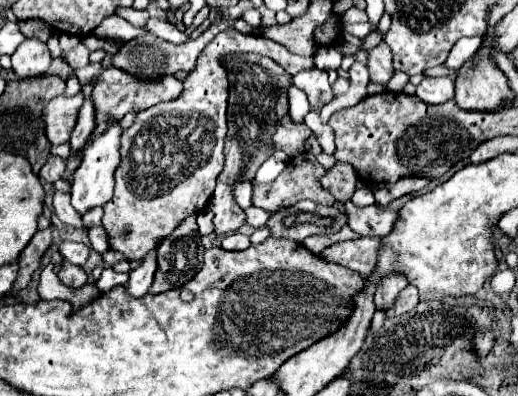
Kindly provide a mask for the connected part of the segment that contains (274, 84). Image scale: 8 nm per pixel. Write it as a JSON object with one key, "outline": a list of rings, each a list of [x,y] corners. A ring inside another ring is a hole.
{"outline":[[[229,54],[225,58],[225,70],[229,72],[229,110],[227,110],[227,136],[225,136],[225,170],[217,178],[217,188],[213,192],[213,198],[209,202],[209,208],[215,212],[213,216],[213,232],[217,236],[237,232],[245,224],[245,212],[235,204],[233,200],[233,182],[239,180],[251,180],[257,172],[257,168],[273,154],[271,146],[271,136],[275,132],[275,122],[283,114],[287,114],[289,104],[287,104],[287,88],[291,86],[291,76],[271,58],[261,56],[261,54]]]}

